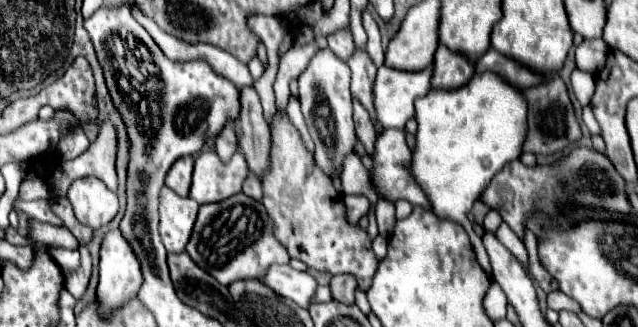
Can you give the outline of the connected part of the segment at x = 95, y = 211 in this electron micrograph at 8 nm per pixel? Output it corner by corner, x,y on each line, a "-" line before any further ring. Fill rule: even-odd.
94,176
74,180
66,198
72,202
76,218
94,230
106,226
118,212
116,194

